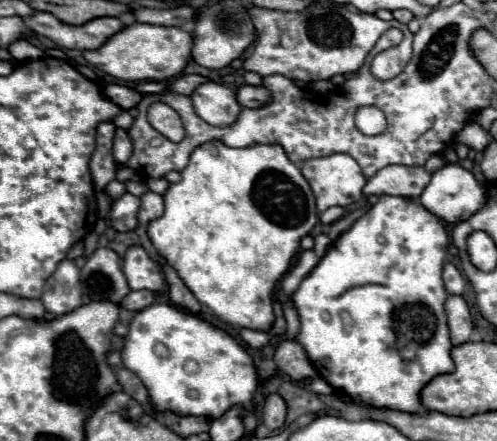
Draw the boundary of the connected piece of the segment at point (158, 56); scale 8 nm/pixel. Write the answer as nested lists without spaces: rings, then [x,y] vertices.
[[[130,23],[114,33],[100,49],[84,51],[84,59],[120,81],[164,81],[176,77],[190,61],[192,33],[178,27]]]

